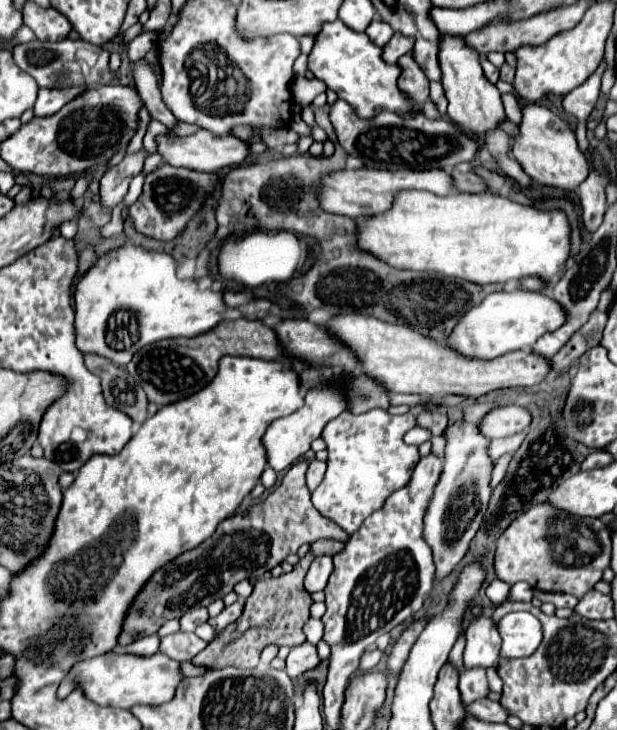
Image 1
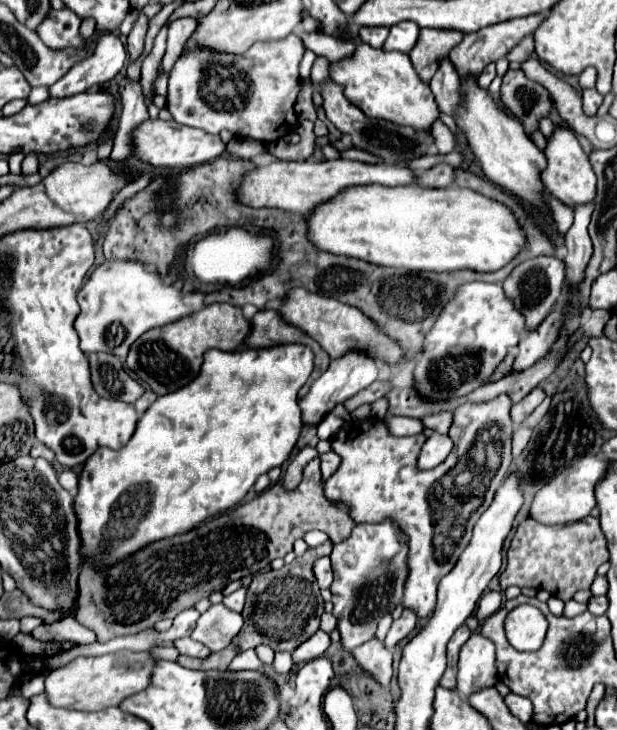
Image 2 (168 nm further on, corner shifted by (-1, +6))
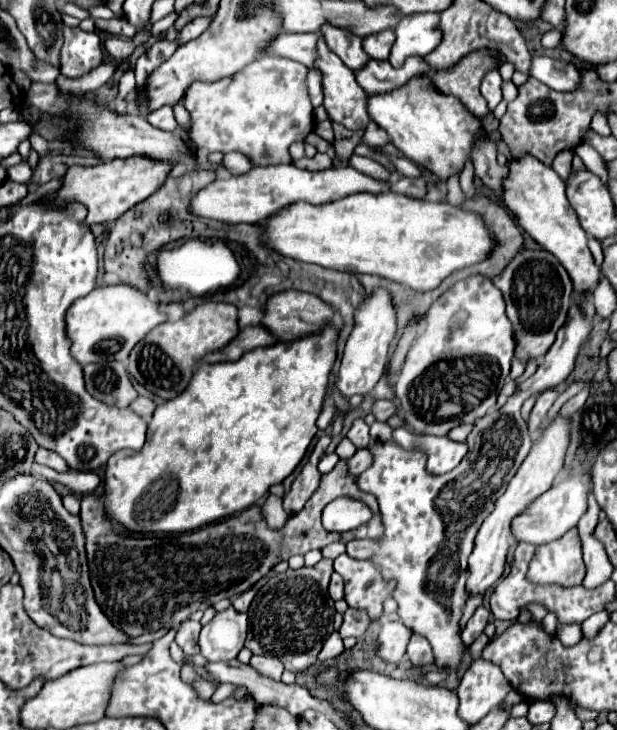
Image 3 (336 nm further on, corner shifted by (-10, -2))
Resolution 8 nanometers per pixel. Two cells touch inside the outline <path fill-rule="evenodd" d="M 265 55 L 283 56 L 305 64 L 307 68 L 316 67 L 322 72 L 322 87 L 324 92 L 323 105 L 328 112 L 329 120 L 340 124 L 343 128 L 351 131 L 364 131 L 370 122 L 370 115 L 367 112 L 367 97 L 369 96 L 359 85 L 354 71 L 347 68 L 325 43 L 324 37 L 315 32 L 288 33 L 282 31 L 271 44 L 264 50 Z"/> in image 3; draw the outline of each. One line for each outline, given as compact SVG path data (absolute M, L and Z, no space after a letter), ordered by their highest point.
M282 31L264 50L265 55L283 56L314 67L318 58L319 33L288 33Z
M319 35L318 58L314 62L314 67L322 72L322 87L324 92L323 105L328 112L329 120L340 124L343 128L351 131L364 131L370 122L370 115L367 112L367 97L369 96L359 85L354 71L347 68L342 63L341 58L337 56L325 43L324 37Z

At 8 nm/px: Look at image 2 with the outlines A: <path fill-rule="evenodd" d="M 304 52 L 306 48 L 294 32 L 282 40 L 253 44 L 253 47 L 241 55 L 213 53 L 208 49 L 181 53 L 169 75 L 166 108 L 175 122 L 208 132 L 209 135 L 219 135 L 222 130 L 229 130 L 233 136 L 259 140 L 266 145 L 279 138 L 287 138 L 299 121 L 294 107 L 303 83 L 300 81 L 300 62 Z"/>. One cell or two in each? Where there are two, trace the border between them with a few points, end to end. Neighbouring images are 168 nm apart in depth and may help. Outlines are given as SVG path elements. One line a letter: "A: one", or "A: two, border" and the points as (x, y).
A: one

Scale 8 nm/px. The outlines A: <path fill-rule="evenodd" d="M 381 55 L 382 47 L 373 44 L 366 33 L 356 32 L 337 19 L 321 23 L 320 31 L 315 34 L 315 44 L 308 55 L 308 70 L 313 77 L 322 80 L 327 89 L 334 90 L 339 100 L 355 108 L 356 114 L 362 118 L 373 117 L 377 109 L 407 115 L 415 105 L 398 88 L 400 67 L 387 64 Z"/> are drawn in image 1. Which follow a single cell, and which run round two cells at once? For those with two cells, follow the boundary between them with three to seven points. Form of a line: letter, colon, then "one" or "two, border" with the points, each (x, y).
A: one

